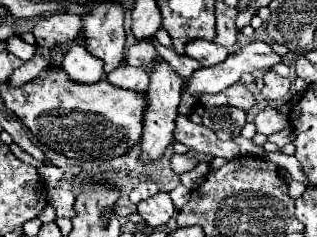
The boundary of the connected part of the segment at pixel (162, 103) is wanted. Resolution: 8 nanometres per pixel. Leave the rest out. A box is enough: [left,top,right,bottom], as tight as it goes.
[142,60,182,160]

